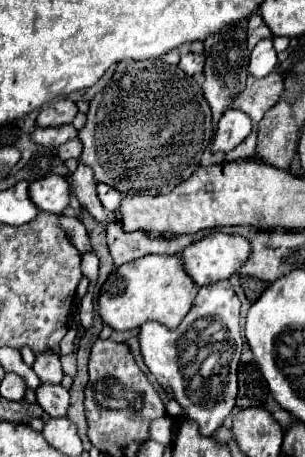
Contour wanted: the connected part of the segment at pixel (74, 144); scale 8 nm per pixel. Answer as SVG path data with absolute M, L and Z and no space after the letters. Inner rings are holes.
M74 138L74 140L66 142L66 144L62 144L62 146L58 148L58 154L60 154L60 158L62 158L62 160L78 158L78 156L82 154L82 144L80 144L80 140L78 140L78 138Z

